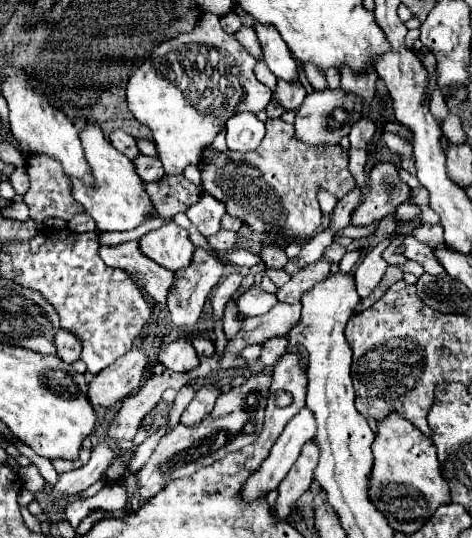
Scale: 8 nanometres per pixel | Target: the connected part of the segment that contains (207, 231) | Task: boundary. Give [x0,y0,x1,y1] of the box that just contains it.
[185,193,225,237]

